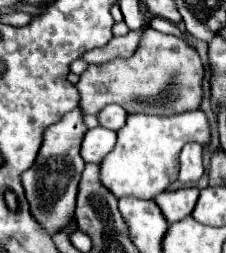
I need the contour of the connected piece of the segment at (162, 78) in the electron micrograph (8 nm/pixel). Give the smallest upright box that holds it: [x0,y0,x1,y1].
[80,28,204,116]

